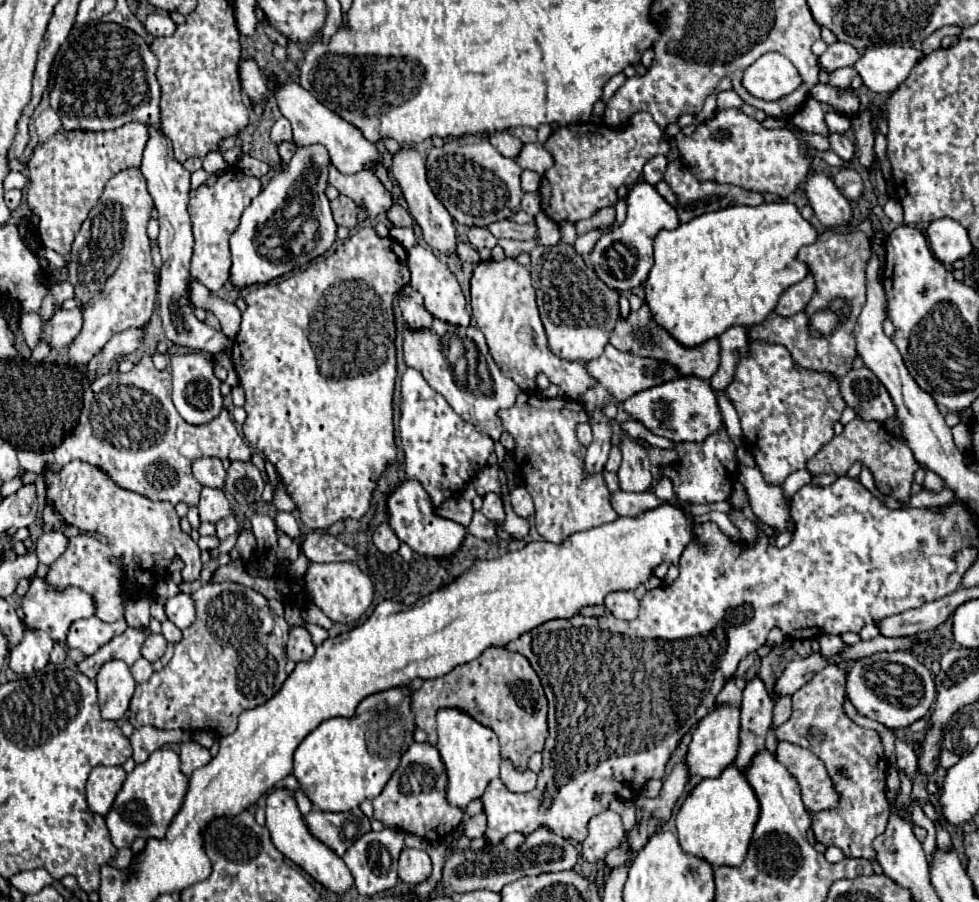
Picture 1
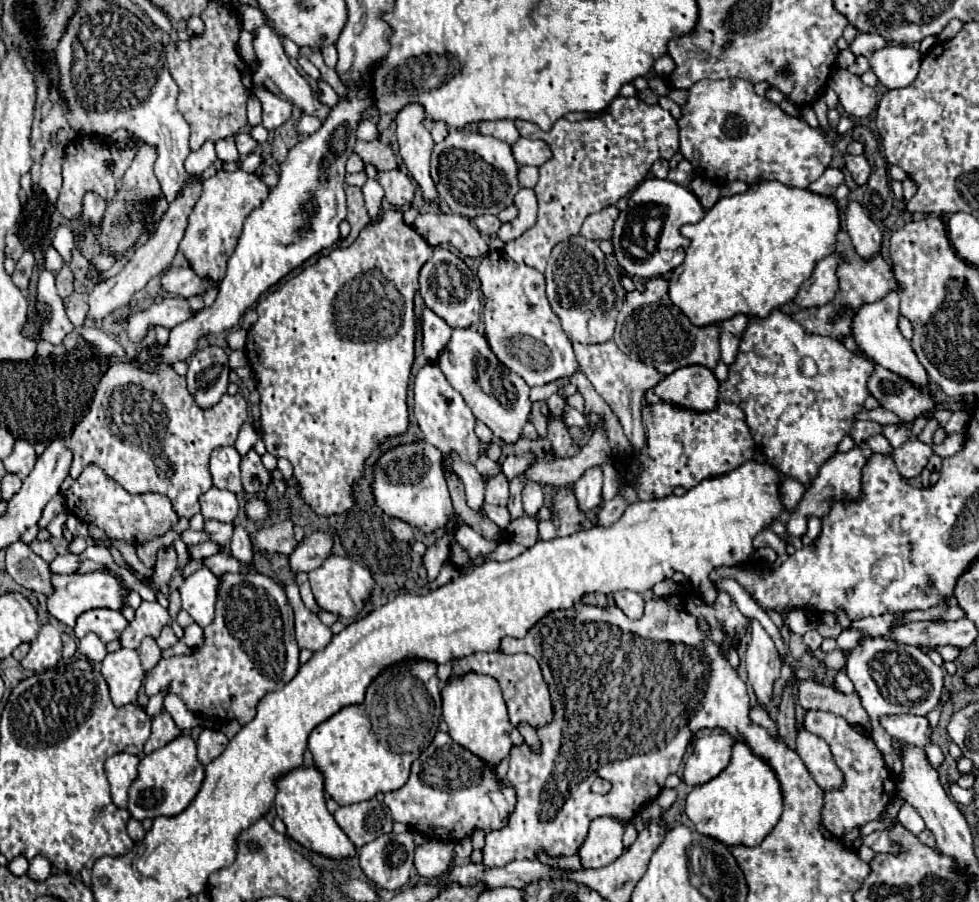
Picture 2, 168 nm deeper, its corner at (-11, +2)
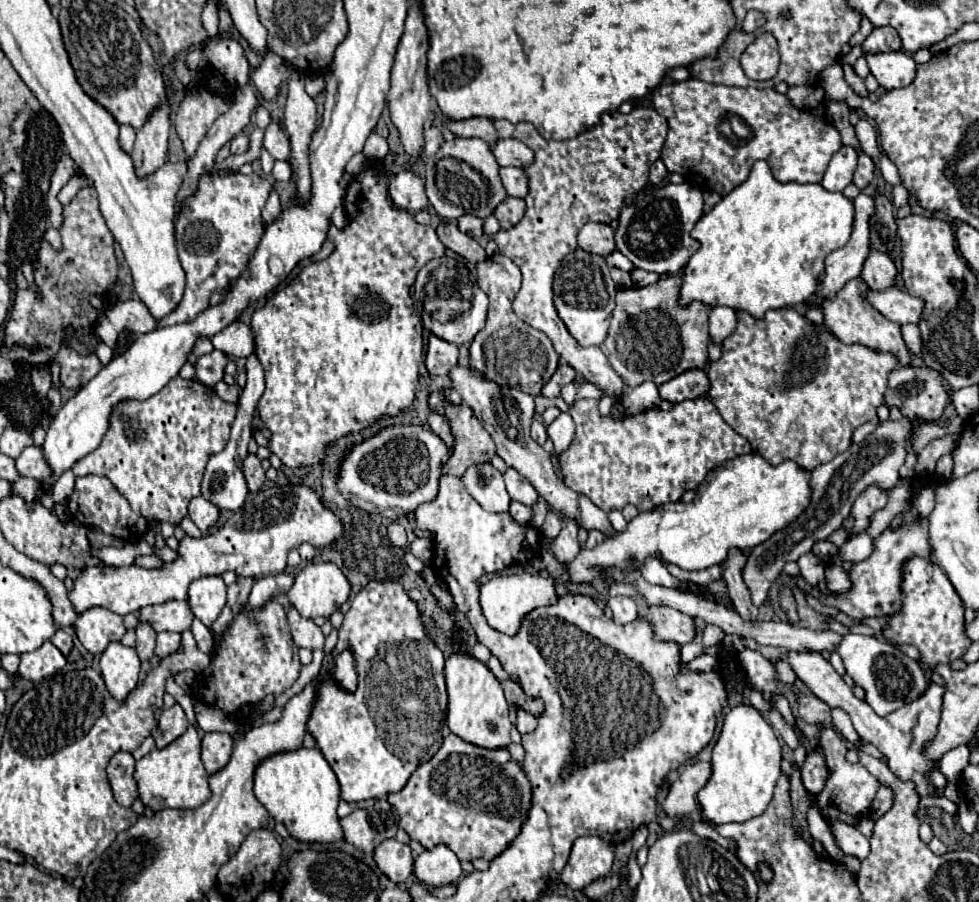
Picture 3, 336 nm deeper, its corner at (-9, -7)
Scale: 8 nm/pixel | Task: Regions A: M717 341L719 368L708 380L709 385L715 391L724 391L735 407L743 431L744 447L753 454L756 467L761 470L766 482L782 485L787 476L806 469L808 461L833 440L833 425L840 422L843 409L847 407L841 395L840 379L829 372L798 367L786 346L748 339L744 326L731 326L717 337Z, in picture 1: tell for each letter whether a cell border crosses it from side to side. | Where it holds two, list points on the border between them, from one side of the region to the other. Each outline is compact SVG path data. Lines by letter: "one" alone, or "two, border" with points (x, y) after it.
A: two, border (748, 339), (747, 353), (735, 364), (734, 375), (724, 390)

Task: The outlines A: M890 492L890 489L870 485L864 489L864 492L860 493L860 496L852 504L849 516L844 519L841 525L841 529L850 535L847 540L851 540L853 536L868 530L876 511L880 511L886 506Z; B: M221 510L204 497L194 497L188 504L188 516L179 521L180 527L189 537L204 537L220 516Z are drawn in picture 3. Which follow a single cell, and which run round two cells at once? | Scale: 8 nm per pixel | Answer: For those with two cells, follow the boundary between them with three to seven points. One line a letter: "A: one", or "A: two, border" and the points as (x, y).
A: one
B: two, border (189, 516), (196, 525), (205, 533)

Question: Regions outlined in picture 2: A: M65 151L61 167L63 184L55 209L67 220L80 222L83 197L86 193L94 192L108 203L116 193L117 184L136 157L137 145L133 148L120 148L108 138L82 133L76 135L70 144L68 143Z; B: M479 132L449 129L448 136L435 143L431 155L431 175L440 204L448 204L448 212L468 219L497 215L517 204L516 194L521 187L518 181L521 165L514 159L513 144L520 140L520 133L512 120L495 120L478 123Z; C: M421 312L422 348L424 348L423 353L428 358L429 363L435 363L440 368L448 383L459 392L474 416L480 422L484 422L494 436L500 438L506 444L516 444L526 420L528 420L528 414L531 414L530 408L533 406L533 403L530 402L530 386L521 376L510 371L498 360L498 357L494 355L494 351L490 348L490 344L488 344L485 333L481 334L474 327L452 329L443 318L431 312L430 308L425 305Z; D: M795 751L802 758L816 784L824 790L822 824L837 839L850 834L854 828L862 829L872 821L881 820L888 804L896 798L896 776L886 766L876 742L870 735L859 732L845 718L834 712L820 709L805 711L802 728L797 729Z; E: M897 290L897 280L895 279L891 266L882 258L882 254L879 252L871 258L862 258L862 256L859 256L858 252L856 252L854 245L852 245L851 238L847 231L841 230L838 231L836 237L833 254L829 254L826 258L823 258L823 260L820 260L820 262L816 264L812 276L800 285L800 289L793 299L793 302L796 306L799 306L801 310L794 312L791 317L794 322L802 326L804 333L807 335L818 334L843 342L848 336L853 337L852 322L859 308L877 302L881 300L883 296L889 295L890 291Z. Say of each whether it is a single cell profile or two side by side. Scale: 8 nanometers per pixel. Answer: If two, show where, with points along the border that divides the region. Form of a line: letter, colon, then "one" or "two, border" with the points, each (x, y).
A: one
B: two, border (479, 130), (481, 133), (501, 139), (510, 147)
C: two, border (453, 329), (448, 342), (435, 359), (435, 362)
D: two, border (802, 728), (825, 742), (843, 775), (840, 788), (824, 793)
E: two, border (833, 254), (838, 258), (835, 272), (837, 289), (834, 297), (822, 305), (801, 309)

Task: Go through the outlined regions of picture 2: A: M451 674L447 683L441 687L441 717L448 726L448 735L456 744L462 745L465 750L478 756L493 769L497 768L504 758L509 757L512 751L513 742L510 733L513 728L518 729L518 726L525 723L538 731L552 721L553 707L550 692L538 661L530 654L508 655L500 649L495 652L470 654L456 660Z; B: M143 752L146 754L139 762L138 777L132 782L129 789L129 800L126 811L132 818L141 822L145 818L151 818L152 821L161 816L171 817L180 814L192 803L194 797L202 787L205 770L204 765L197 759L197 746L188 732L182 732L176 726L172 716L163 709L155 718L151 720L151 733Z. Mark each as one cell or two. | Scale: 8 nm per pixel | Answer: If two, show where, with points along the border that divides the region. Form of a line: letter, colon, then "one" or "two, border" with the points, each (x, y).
A: two, border (451, 677), (460, 676), (468, 672), (493, 677), (499, 686), (509, 722), (513, 727)
B: two, border (182, 732), (162, 747), (154, 749), (146, 755)

